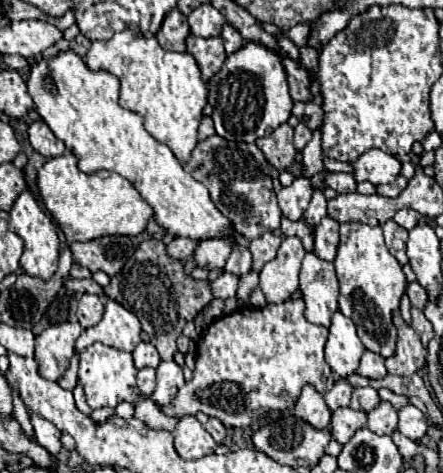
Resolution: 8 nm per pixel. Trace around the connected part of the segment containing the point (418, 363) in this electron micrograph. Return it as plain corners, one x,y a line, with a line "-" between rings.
394,312
394,324
398,328
398,344
396,344
396,356
386,360
386,368
390,374
410,376
424,368
426,364
426,348
420,344
420,338
416,332
404,324
400,312

